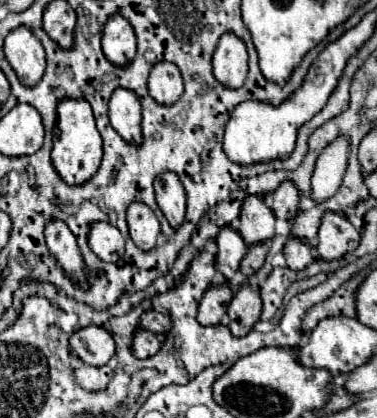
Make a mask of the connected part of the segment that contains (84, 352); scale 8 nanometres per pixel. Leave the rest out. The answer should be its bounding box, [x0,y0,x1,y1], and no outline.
[71,327,115,367]

